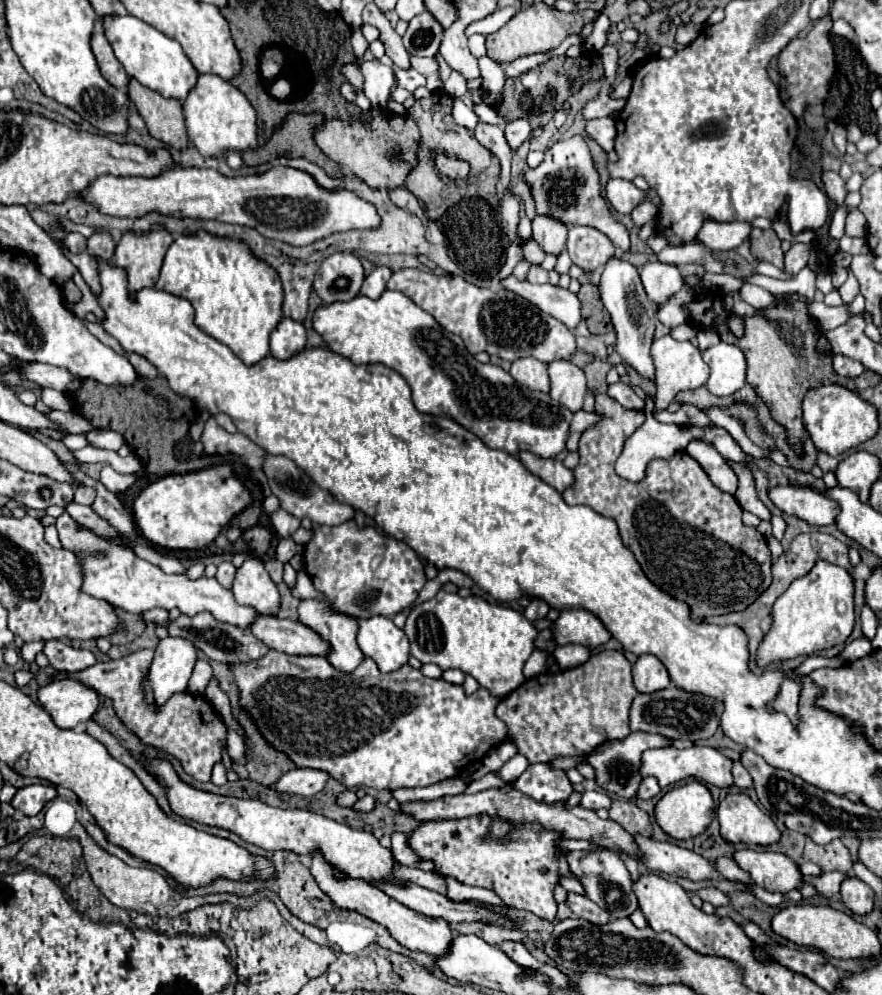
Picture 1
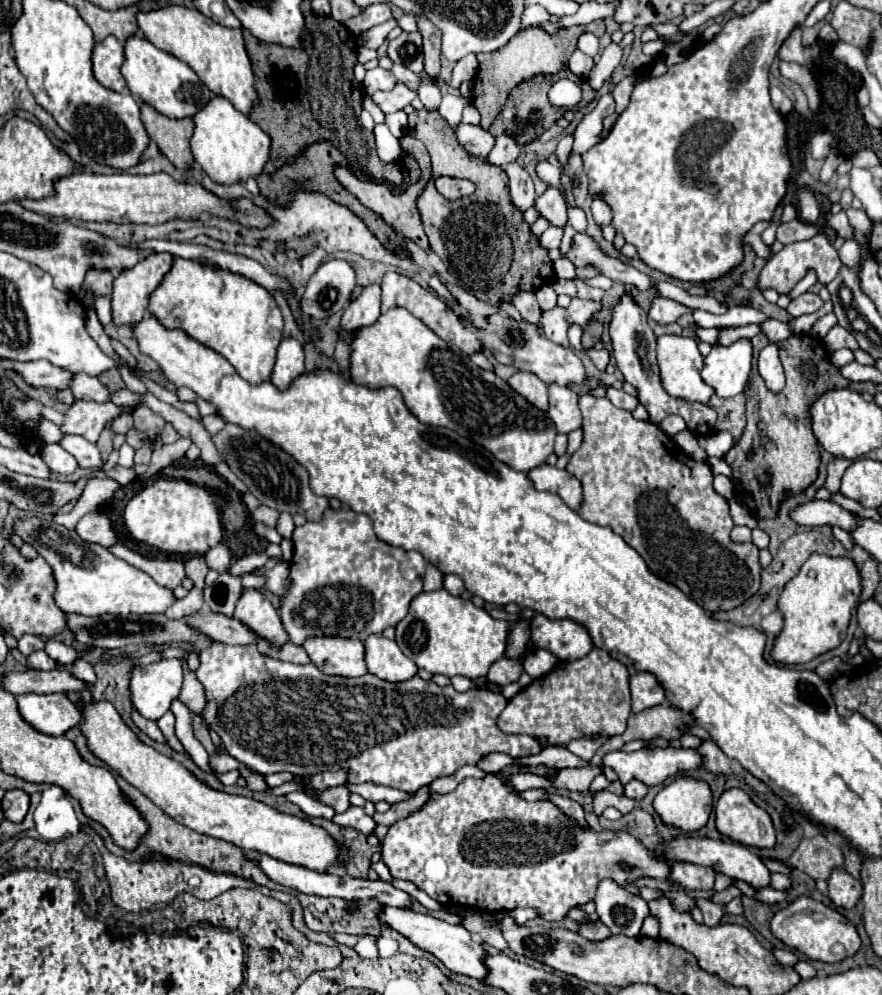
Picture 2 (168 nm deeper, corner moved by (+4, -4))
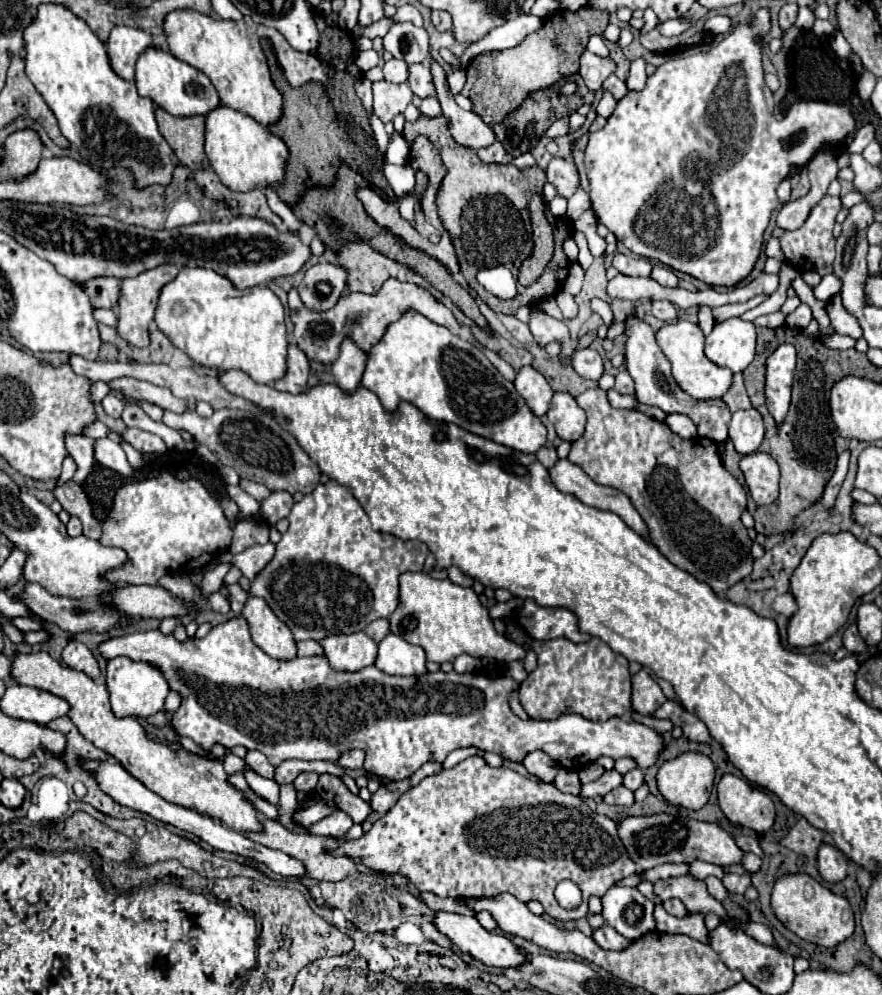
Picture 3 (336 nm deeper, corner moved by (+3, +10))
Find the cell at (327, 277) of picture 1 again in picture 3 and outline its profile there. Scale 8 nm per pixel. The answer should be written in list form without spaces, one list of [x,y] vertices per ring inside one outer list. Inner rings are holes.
[[[317,263],[305,271],[299,295],[309,309],[327,311],[343,295],[347,277],[349,271],[339,263]]]

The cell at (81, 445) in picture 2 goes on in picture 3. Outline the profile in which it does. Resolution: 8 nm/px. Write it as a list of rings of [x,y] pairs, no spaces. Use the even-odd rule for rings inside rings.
[[[109,437],[95,439],[95,461],[109,467],[109,469],[113,469],[113,471],[117,471],[119,475],[125,475],[125,477],[129,477],[133,473],[121,445],[115,443]]]

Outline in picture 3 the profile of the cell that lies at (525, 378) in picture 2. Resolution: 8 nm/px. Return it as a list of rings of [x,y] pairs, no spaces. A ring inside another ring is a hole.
[[[525,365],[517,371],[517,377],[513,383],[515,383],[517,393],[527,401],[527,405],[531,405],[531,411],[543,417],[553,397],[553,389],[547,383],[547,379],[535,367]]]

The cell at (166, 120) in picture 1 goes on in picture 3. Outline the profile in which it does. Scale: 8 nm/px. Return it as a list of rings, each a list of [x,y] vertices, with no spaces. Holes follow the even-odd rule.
[[[157,107],[155,119],[161,135],[183,165],[191,169],[201,169],[207,165],[207,155],[203,151],[205,117],[175,117]]]

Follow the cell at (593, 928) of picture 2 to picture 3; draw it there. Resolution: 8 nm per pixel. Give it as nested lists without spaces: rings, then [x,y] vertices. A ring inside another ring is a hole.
[[[607,923],[593,931],[593,939],[595,939],[597,945],[603,947],[603,949],[625,949],[625,947],[629,945],[629,941],[627,941],[623,935],[619,935],[619,933],[617,933],[611,925],[607,925]]]

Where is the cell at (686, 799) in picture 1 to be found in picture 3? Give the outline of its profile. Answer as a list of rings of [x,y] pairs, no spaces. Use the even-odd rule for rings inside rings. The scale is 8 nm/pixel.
[[[683,753],[673,761],[665,761],[657,773],[659,793],[671,803],[697,811],[705,807],[713,789],[715,767],[707,755]]]

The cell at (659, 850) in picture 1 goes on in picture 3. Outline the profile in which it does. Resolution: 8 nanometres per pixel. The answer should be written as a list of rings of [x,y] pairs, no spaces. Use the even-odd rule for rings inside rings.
[[[469,757],[461,763],[457,763],[455,767],[451,769],[443,769],[441,773],[437,775],[429,775],[425,777],[419,785],[411,787],[407,793],[403,793],[399,797],[399,801],[395,803],[395,807],[391,811],[387,811],[379,821],[373,823],[371,831],[367,831],[361,839],[357,841],[345,841],[341,843],[335,851],[331,851],[333,855],[349,855],[355,863],[363,863],[375,871],[383,871],[383,873],[401,873],[403,877],[407,877],[415,887],[417,891],[431,891],[439,897],[475,897],[475,899],[481,899],[481,897],[495,897],[499,893],[511,893],[515,895],[519,901],[531,901],[531,899],[537,899],[541,901],[541,905],[545,907],[545,913],[549,913],[553,919],[557,921],[569,921],[569,919],[579,919],[579,917],[585,917],[587,915],[587,899],[591,895],[597,895],[601,897],[611,885],[615,885],[617,881],[621,881],[623,877],[629,877],[637,871],[635,863],[631,861],[631,857],[627,855],[627,849],[619,837],[619,825],[617,821],[605,817],[605,815],[599,815],[599,813],[593,813],[589,809],[589,805],[577,797],[577,795],[571,795],[571,793],[563,793],[559,791],[553,783],[543,783],[543,781],[533,781],[533,779],[527,779],[507,767],[501,767],[501,769],[493,769],[487,765],[487,761],[483,757]],[[559,881],[573,881],[579,885],[581,893],[583,893],[583,901],[579,907],[575,909],[565,909],[557,903],[555,899],[555,887]]]

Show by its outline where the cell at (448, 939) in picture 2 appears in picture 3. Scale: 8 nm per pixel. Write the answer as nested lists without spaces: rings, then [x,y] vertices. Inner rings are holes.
[[[437,911],[435,919],[433,919],[435,927],[439,929],[439,933],[447,935],[459,949],[461,953],[469,953],[473,959],[481,961],[487,967],[517,967],[525,961],[523,951],[519,947],[515,947],[505,935],[497,935],[491,931],[485,931],[479,921],[471,915],[457,915],[457,913],[445,913],[445,911]]]

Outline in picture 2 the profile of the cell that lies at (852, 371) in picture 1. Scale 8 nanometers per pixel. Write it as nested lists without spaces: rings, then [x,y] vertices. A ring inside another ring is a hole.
[[[840,349],[831,354],[831,362],[833,365],[836,365],[838,369],[842,367],[842,365],[847,365],[854,360],[853,352],[849,349]]]

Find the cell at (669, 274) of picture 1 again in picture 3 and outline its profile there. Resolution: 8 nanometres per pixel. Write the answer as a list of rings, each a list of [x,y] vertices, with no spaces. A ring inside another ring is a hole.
[[[655,301],[653,303],[653,315],[661,321],[673,321],[677,317],[677,309],[669,301]]]

